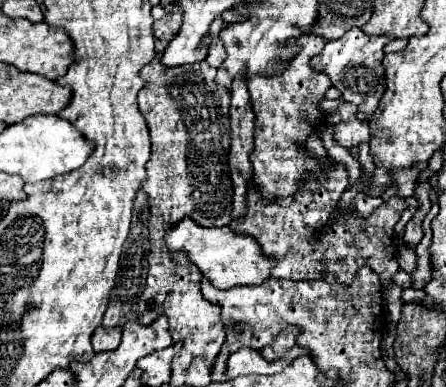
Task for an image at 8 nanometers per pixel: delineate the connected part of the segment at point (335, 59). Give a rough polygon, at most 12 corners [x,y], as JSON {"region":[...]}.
{"region":[[351,28],[311,60],[371,120],[391,36]]}

